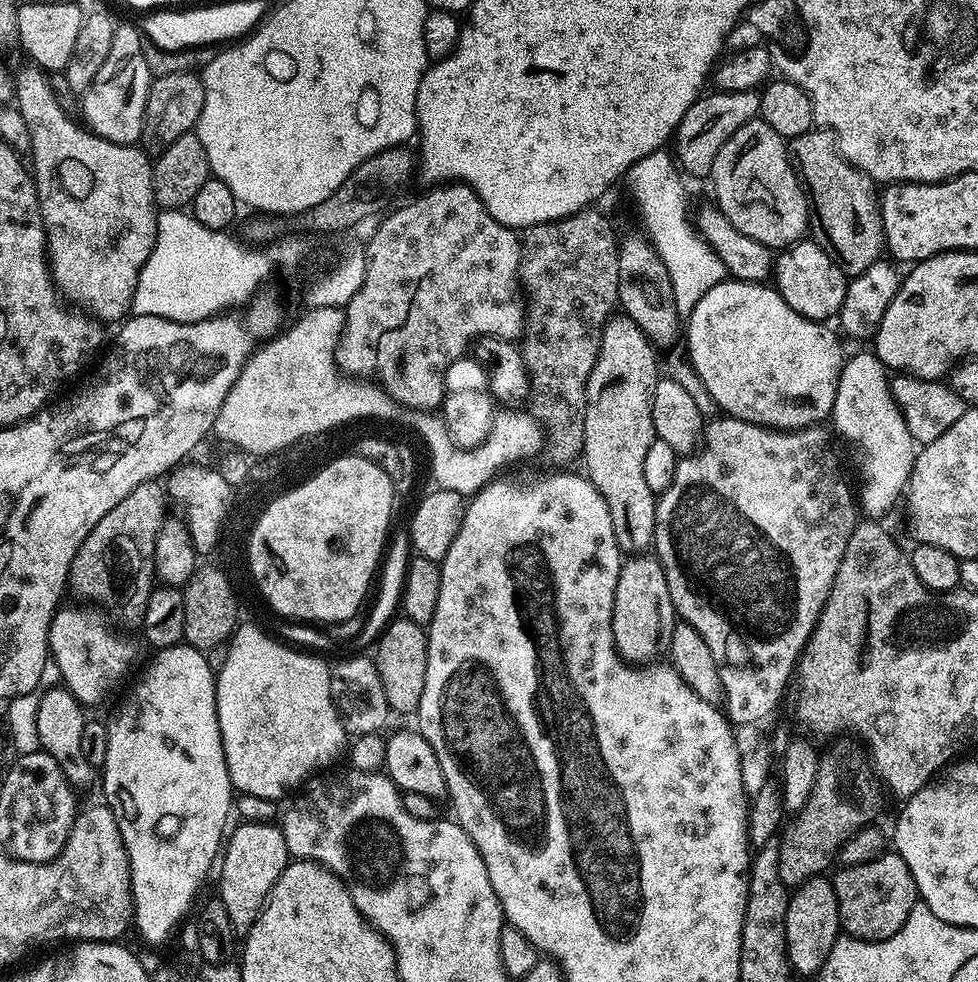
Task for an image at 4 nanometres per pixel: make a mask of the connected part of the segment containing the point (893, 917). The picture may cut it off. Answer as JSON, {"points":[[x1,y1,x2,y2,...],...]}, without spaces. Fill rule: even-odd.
{"points":[[889,850,870,862,854,867,846,866,840,871,842,872,836,876,833,875,832,881,835,886,835,896,838,898,841,931,845,935,857,940,885,940,897,933,906,922,906,918,910,918,910,910,914,910,918,902,916,883,906,862,895,851]]}

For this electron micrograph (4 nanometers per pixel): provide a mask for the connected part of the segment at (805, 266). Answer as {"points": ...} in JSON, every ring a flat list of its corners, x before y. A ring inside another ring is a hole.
{"points":[[803,238,787,250,781,251,774,260,774,287,780,296,798,314,807,320,828,322,839,313,846,298,849,277,818,246,815,240]]}

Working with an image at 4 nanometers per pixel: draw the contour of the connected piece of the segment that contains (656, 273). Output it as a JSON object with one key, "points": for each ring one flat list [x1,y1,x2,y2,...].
{"points":[[643,235,632,236,620,244,618,254,618,301,623,315,629,316,639,326,642,334,657,350,672,348,682,336,682,317,674,302,674,286,670,274,656,252,651,240]]}

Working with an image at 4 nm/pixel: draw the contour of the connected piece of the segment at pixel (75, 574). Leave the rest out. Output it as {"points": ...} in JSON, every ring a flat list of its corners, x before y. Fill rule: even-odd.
{"points":[[147,480,142,486,134,486,134,490,86,534,68,571,68,588,84,599,81,601,101,600,103,611,109,617,117,616,128,624,139,625,143,621,146,602,154,587,155,540,166,517,166,488,162,485,160,480]]}

